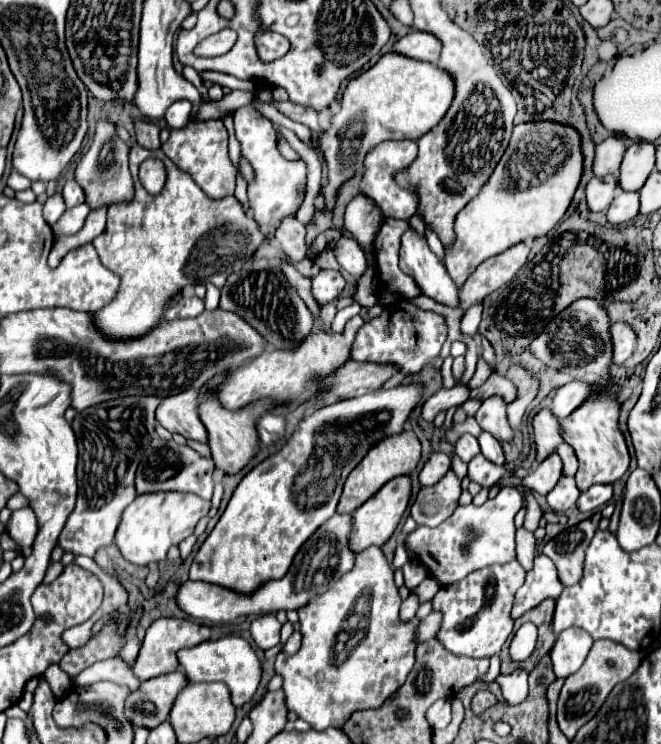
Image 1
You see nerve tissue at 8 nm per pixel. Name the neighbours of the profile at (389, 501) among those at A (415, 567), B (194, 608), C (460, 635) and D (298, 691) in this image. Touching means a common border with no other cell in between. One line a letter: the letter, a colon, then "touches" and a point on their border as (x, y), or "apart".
A: apart
B: touches (351, 534)
C: apart
D: touches (368, 546)

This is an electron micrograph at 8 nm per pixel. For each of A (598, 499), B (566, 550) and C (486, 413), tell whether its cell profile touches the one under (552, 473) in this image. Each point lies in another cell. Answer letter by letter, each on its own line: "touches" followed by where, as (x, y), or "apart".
A: apart
B: apart
C: apart

